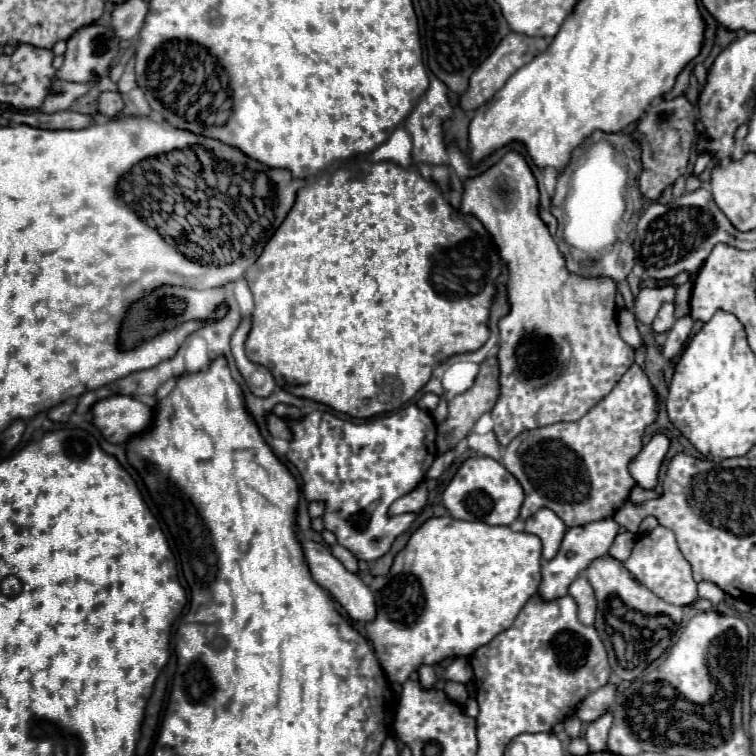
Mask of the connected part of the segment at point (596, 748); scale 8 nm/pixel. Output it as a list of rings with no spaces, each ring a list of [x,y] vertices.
[[[605,714],[601,716],[601,720],[595,720],[593,724],[587,726],[585,740],[587,740],[589,752],[603,752],[607,748],[607,736],[609,736],[611,722],[613,722],[613,716]]]

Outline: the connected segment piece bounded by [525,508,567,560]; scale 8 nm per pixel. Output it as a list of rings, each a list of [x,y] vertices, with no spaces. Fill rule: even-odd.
[[[541,508],[525,520],[525,532],[535,534],[543,544],[543,560],[551,560],[557,554],[565,528],[567,526],[557,518],[557,514],[547,508]]]

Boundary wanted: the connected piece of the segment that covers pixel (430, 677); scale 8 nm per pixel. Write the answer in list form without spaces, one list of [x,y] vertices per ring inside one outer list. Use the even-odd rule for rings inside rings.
[[[421,666],[421,668],[419,668],[419,684],[421,684],[421,688],[425,688],[425,690],[435,688],[437,676],[435,676],[435,670],[433,670],[431,666]]]

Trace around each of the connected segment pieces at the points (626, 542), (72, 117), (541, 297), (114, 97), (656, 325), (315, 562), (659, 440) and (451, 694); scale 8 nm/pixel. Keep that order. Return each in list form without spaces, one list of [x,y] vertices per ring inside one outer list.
[[[619,532],[619,534],[615,536],[611,548],[609,548],[613,560],[625,564],[625,562],[629,560],[629,556],[631,556],[633,544],[635,544],[635,534],[631,534],[631,532]]]
[[[3,112],[7,118],[13,118],[17,124],[27,124],[31,128],[41,130],[81,130],[93,124],[93,118],[79,112],[55,112],[55,114],[39,114],[39,112]]]
[[[509,152],[503,156],[503,160],[489,168],[487,172],[483,172],[479,178],[473,178],[473,180],[467,180],[465,182],[465,194],[463,194],[463,204],[461,204],[461,212],[463,214],[471,214],[475,216],[483,226],[485,230],[491,234],[497,250],[499,250],[499,258],[507,264],[507,270],[509,270],[509,278],[507,278],[507,302],[509,302],[509,314],[503,316],[499,320],[499,332],[501,332],[501,340],[499,340],[499,354],[497,354],[497,360],[499,360],[499,384],[501,384],[501,392],[499,392],[499,398],[497,398],[497,404],[495,408],[491,410],[491,418],[495,420],[495,436],[497,436],[497,442],[501,446],[507,446],[515,436],[527,432],[527,430],[535,430],[535,428],[541,428],[541,426],[547,426],[547,424],[555,424],[555,422],[573,422],[573,420],[579,420],[583,414],[587,414],[593,406],[597,406],[611,390],[613,386],[619,382],[619,378],[625,374],[625,370],[633,364],[635,360],[635,354],[633,354],[633,348],[629,344],[625,344],[619,336],[619,330],[617,330],[617,310],[615,310],[615,282],[609,280],[609,278],[581,278],[581,276],[575,276],[571,274],[567,268],[565,268],[565,260],[561,256],[561,252],[557,250],[557,244],[555,240],[551,238],[547,226],[541,222],[539,218],[539,210],[537,210],[537,204],[539,204],[539,190],[537,190],[537,182],[531,174],[531,168],[527,166],[525,158],[521,154],[515,154],[515,152]]]
[[[103,92],[99,96],[99,112],[113,118],[117,112],[121,112],[125,108],[125,102],[121,98],[119,92]]]
[[[663,304],[661,310],[659,310],[659,314],[655,316],[655,320],[653,320],[653,324],[651,324],[653,332],[657,332],[657,334],[665,334],[667,330],[671,330],[673,324],[675,324],[675,316],[673,316],[673,312],[675,312],[675,306],[673,306],[673,304]]]
[[[299,532],[299,540],[301,540],[301,546],[303,546],[303,552],[305,552],[305,560],[309,564],[309,570],[315,578],[315,582],[319,586],[323,586],[325,590],[329,590],[329,594],[347,610],[347,614],[355,620],[355,622],[373,622],[375,620],[375,596],[373,592],[363,584],[363,580],[349,572],[341,560],[337,560],[331,550],[323,544],[317,544],[317,542],[311,542],[307,538],[303,538],[303,534]]]
[[[661,432],[653,434],[647,446],[631,460],[629,472],[643,488],[653,488],[657,484],[657,474],[661,468],[661,462],[669,450],[669,438]]]
[[[445,682],[443,686],[443,692],[447,694],[449,700],[453,700],[455,704],[463,706],[465,700],[467,700],[467,690],[465,690],[465,684],[457,684],[457,682]]]

